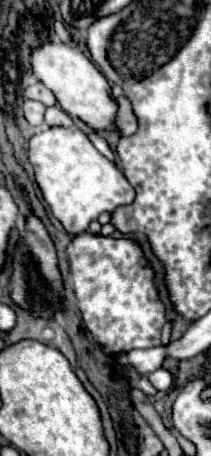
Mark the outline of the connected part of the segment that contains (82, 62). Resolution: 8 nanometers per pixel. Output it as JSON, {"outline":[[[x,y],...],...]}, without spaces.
{"outline":[[[45,41],[39,49],[33,49],[31,65],[33,65],[33,75],[49,91],[53,91],[57,103],[61,105],[61,109],[65,113],[81,119],[93,131],[113,127],[113,121],[115,121],[115,115],[117,115],[117,103],[109,95],[111,85],[107,83],[103,73],[77,47],[67,45],[67,43]]]}

